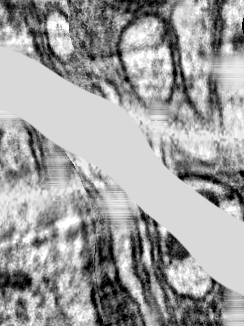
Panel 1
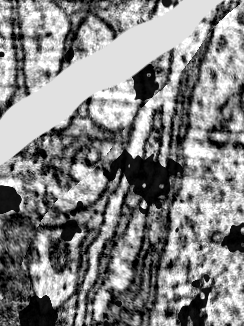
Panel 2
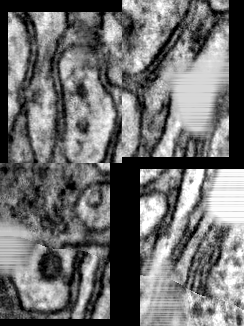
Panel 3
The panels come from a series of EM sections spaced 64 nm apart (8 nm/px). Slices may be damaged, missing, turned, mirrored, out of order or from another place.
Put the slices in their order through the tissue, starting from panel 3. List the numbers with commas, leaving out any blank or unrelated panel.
3, 2, 1

